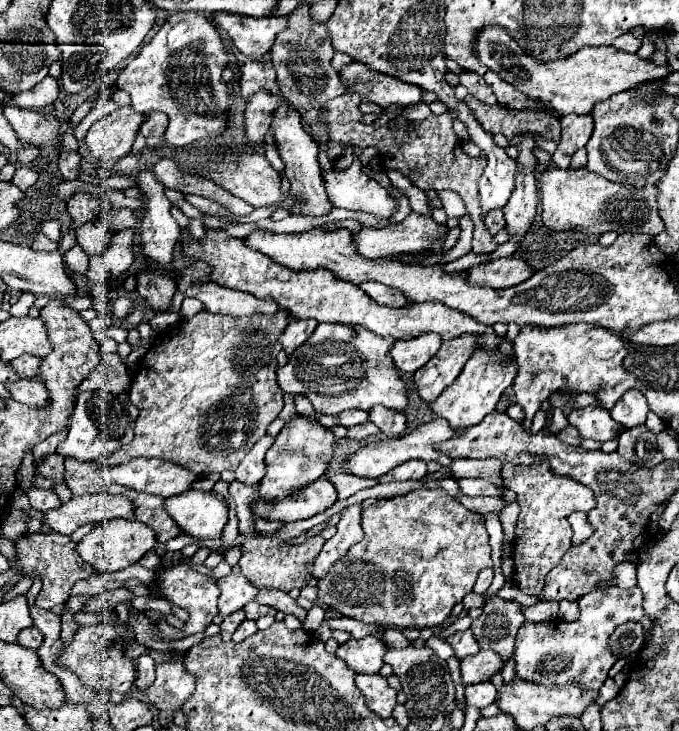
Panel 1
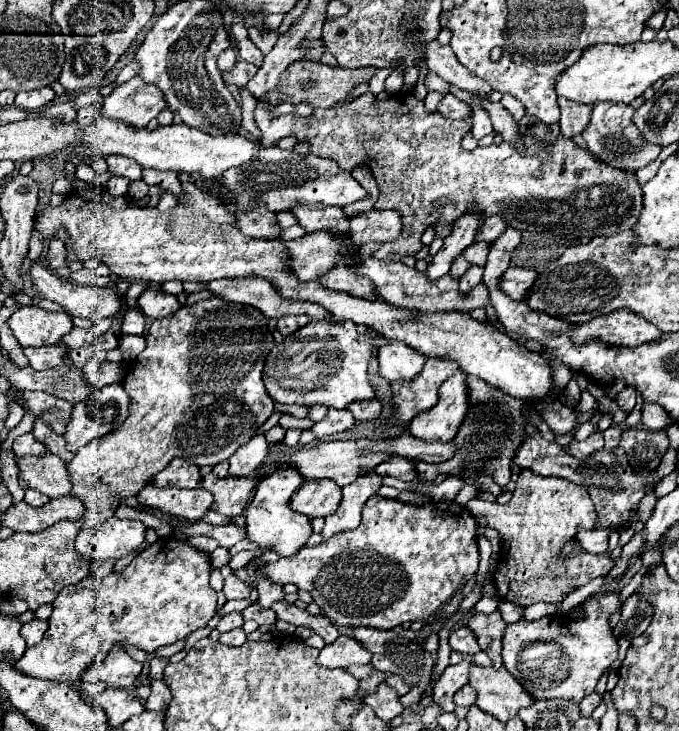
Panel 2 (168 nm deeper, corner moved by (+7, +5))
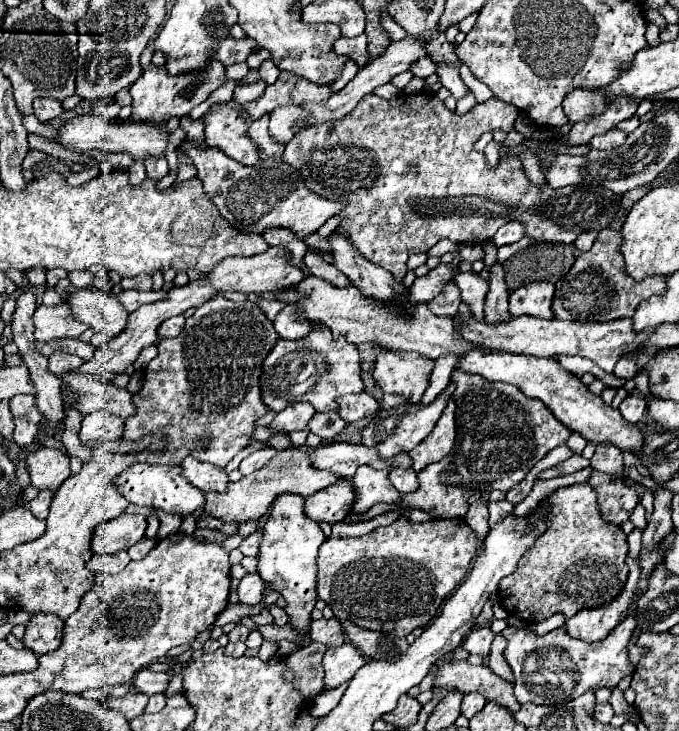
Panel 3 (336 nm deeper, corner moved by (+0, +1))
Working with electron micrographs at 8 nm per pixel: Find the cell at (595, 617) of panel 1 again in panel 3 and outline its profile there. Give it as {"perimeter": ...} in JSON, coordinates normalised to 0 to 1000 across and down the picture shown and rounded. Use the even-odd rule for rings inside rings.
{"perimeter":[[[745,858],[739,863],[748,877],[742,899],[757,921],[757,951],[763,962],[825,964],[860,951],[863,945],[881,945],[887,940],[904,943],[910,932],[931,918],[922,888],[928,863],[931,858],[904,858],[890,874],[863,880],[837,869],[831,858],[822,858],[804,869],[766,858]]]}

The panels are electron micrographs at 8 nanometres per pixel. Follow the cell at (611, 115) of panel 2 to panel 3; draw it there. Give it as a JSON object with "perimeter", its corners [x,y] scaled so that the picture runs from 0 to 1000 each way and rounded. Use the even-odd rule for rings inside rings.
{"perimeter":[[[898,176],[898,179],[887,182],[887,185],[878,185],[869,193],[869,201],[872,204],[884,204],[884,207],[887,204],[907,204],[907,201],[913,201],[922,193],[922,187],[925,187],[922,179],[916,179],[916,176]]]}

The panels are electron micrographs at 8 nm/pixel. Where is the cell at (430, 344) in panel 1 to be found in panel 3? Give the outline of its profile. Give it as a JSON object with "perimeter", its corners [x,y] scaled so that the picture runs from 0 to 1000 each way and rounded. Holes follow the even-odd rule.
{"perimeter":[[[563,480],[554,488],[551,518],[566,538],[586,538],[616,551],[630,532],[639,494],[616,483]]]}

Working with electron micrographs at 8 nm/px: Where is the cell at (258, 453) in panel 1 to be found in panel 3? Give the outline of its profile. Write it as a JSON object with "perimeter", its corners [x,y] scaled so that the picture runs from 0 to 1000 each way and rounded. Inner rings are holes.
{"perimeter":[[[389,611],[389,614],[383,614],[383,617],[368,620],[368,622],[353,633],[351,642],[353,642],[356,650],[368,650],[368,647],[386,642],[404,622],[406,622],[406,614],[401,614],[401,611]]]}

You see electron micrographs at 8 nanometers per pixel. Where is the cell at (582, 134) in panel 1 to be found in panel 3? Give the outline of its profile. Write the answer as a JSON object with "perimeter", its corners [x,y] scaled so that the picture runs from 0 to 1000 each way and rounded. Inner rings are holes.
{"perimeter":[[[845,122],[842,127],[834,130],[828,144],[839,168],[872,163],[892,152],[892,141],[887,141],[881,130],[869,130],[869,122]]]}

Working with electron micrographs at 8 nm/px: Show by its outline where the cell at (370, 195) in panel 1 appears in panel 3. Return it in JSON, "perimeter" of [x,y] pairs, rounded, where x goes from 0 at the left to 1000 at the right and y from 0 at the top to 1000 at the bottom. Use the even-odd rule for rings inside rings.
{"perimeter":[[[289,201],[280,207],[280,218],[292,231],[289,242],[300,250],[303,267],[321,283],[324,294],[353,316],[386,319],[395,311],[424,311],[448,324],[510,283],[510,278],[486,275],[454,259],[442,237],[415,218],[389,215],[377,226],[356,226],[315,201],[303,201],[303,207],[292,207]]]}

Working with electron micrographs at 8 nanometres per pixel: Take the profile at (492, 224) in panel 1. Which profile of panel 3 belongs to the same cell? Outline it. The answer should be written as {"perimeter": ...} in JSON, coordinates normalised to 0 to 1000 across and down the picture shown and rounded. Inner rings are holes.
{"perimeter":[[[751,302],[751,305],[739,308],[739,311],[730,316],[730,321],[725,324],[725,330],[728,330],[728,335],[730,335],[730,338],[736,338],[736,335],[760,332],[760,330],[766,330],[769,324],[772,324],[769,305],[757,305],[757,302]]]}

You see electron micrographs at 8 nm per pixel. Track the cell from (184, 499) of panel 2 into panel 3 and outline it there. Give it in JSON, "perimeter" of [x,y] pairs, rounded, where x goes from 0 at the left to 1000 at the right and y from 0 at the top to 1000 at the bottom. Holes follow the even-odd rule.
{"perimeter":[[[197,636],[191,642],[186,642],[186,647],[174,650],[171,661],[174,669],[180,672],[180,677],[200,691],[212,691],[212,694],[227,694],[227,696],[239,696],[244,702],[262,702],[262,705],[283,705],[286,699],[297,696],[303,691],[300,674],[292,672],[289,666],[283,666],[271,653],[265,653],[265,639],[244,639],[244,636]]]}

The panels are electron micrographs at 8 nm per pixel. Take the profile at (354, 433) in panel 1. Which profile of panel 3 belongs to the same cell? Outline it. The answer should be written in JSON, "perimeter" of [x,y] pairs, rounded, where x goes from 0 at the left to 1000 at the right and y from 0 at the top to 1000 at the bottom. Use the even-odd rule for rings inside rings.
{"perimeter":[[[483,562],[483,565],[465,565],[457,579],[454,587],[465,595],[471,595],[474,601],[486,603],[492,601],[504,587],[510,584],[510,576],[504,576],[504,570],[495,562]]]}

